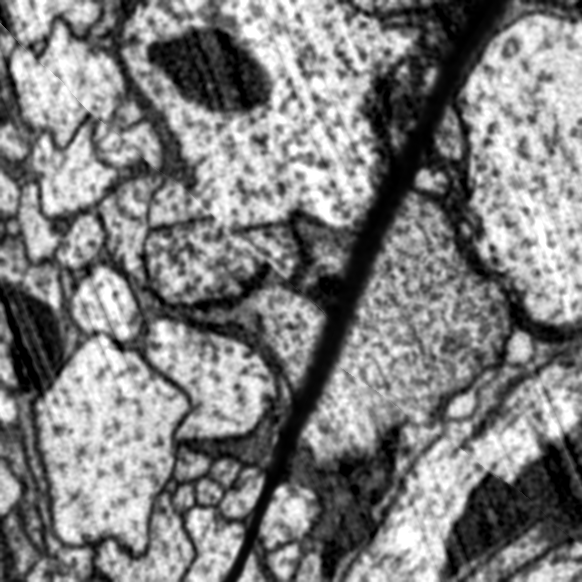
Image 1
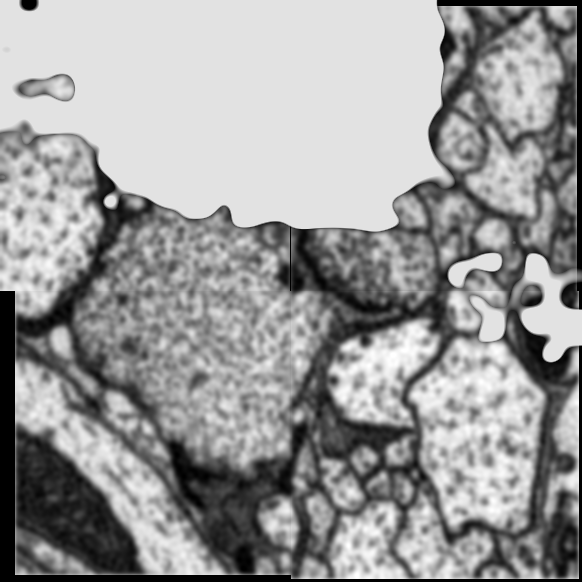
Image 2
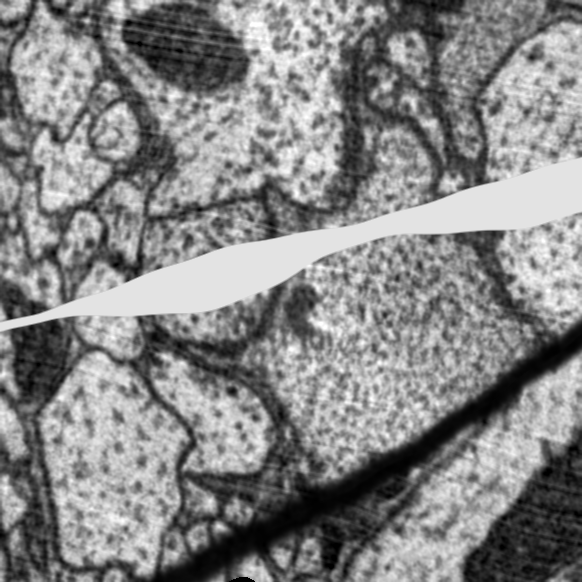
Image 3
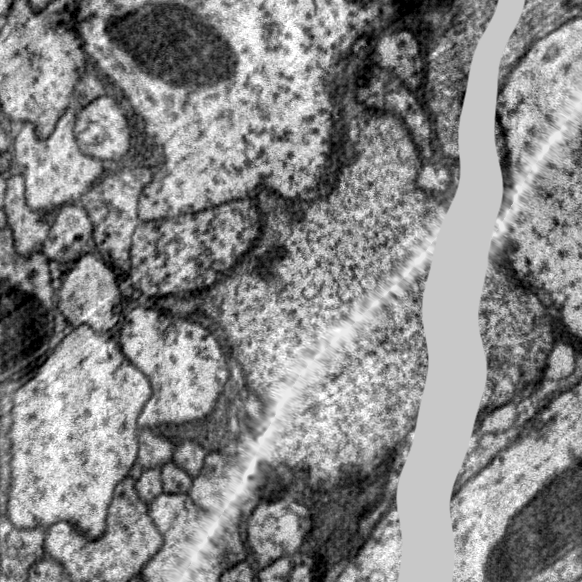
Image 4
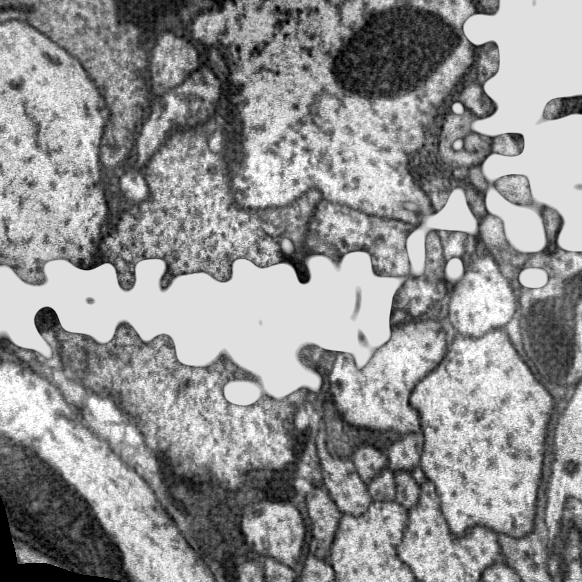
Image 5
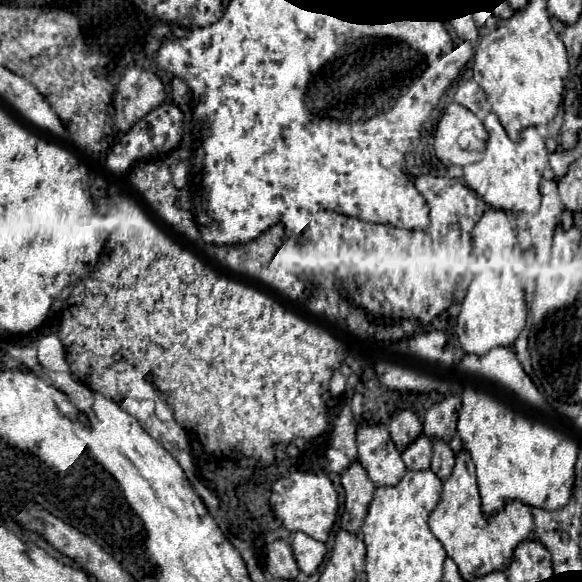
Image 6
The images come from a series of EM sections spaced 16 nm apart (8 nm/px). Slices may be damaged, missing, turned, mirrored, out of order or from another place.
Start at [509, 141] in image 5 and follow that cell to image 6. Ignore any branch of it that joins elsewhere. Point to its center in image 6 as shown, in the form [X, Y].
[509, 175]

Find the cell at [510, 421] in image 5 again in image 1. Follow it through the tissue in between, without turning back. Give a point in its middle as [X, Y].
[104, 434]

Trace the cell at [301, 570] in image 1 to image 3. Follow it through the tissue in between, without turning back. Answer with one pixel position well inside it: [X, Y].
[310, 559]

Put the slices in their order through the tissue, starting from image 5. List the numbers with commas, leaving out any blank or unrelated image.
5, 2, 6, 3, 4, 1

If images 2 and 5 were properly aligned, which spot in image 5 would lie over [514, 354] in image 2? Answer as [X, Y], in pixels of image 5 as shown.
[518, 357]

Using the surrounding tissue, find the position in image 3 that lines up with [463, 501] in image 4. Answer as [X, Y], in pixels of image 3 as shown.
[436, 489]

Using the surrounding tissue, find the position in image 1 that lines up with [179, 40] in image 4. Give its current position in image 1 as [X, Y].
[219, 66]

